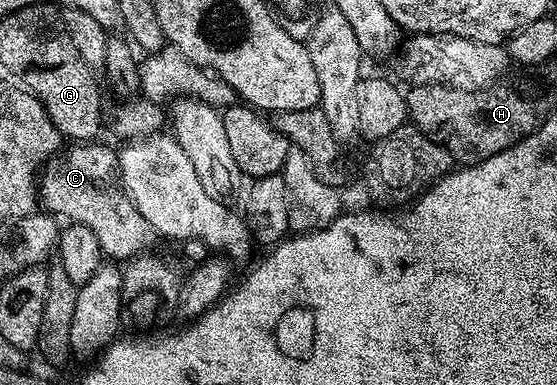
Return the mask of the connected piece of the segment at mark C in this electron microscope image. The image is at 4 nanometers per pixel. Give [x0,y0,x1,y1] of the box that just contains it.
[39,141,155,261]

